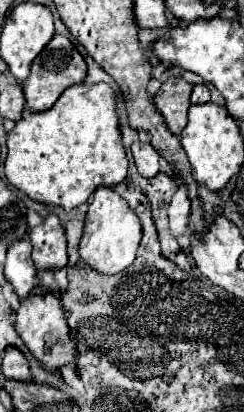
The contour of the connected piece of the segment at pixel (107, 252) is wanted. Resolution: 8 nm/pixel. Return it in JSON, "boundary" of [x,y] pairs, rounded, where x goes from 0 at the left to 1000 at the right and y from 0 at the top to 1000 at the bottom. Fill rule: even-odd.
{"boundary":[[[410,451],[369,485],[352,553],[328,587],[328,626],[418,665],[475,665],[541,646],[574,583],[582,544],[566,524],[533,510],[525,490],[500,476],[484,476],[459,456]]]}

